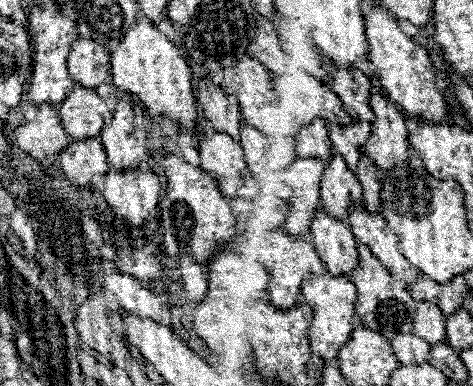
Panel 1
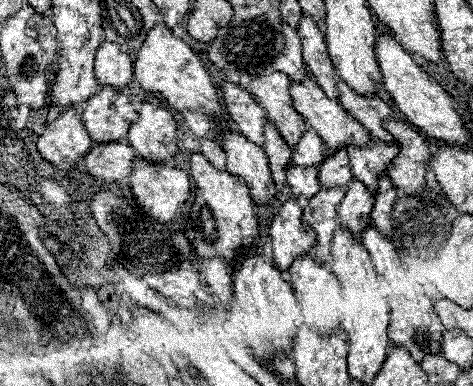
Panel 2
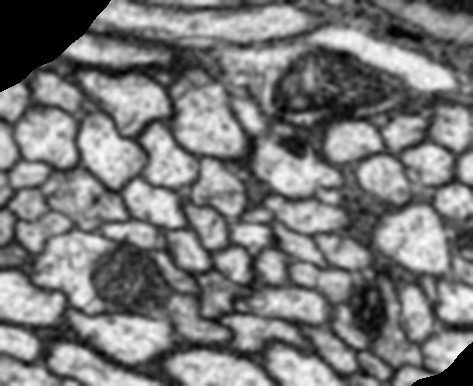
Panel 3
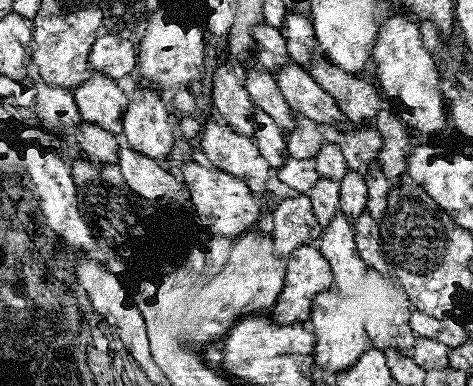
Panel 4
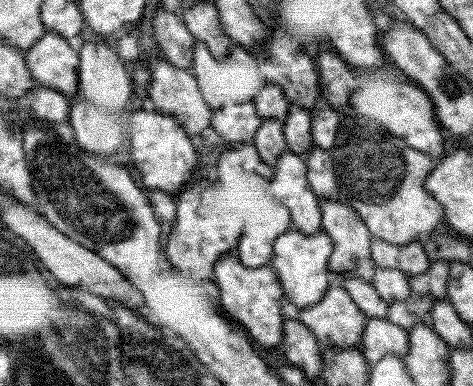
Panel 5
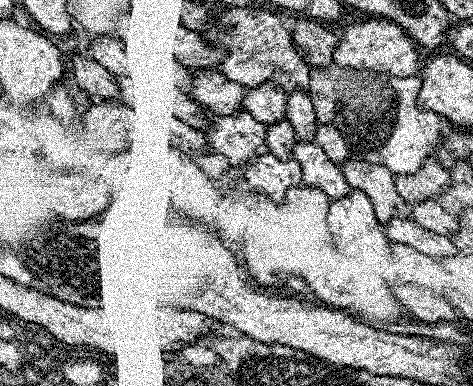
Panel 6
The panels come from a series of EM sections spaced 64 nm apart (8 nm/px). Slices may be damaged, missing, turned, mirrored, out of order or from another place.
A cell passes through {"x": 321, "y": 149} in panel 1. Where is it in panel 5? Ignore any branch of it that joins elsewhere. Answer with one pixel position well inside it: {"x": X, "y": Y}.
{"x": 270, "y": 99}

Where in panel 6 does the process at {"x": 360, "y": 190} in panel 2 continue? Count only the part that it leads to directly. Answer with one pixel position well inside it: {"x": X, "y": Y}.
{"x": 301, "y": 112}

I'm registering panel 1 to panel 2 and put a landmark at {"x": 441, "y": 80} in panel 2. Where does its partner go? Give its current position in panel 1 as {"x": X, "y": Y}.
{"x": 422, "y": 41}

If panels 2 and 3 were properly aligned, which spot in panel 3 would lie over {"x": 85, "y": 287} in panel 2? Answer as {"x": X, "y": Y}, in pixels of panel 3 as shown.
{"x": 349, "y": 10}

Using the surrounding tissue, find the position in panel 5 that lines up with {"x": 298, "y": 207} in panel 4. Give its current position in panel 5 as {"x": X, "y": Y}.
{"x": 244, "y": 163}

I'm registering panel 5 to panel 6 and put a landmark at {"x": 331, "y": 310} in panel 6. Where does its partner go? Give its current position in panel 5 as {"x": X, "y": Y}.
{"x": 223, "y": 314}

